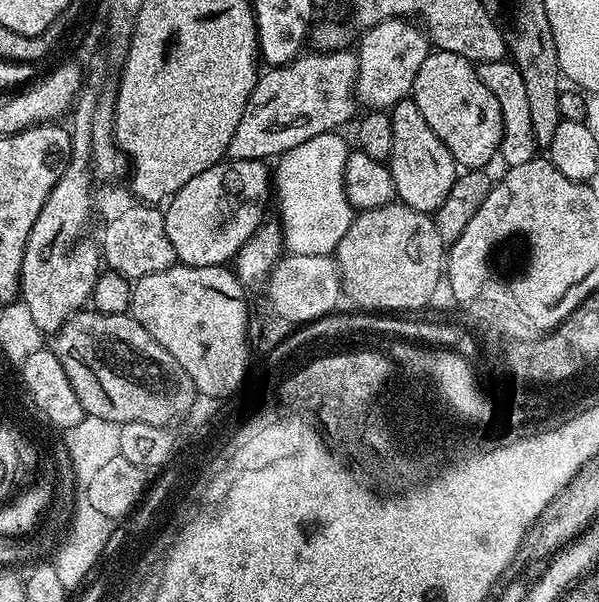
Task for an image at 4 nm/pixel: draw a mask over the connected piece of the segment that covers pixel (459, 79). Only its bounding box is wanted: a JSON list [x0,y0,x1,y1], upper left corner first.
[410,50,502,170]

